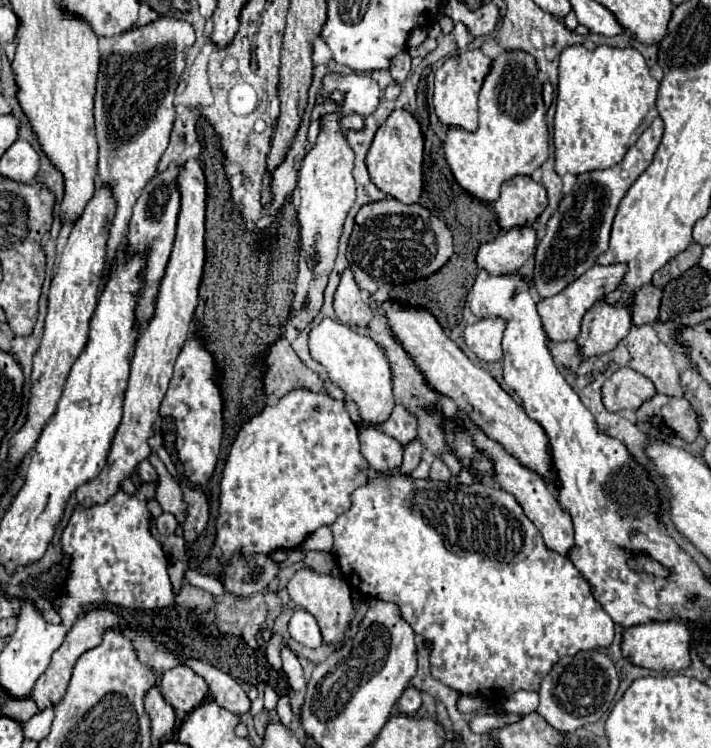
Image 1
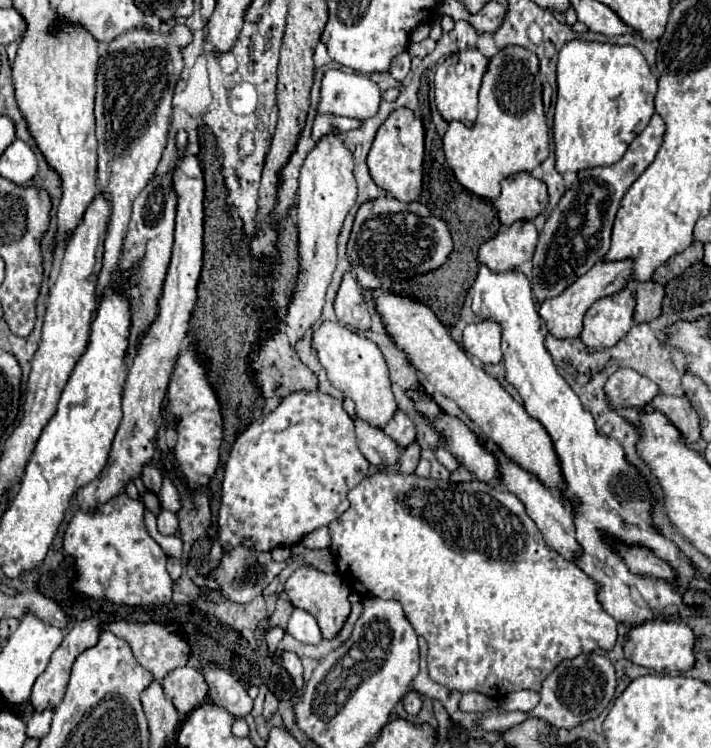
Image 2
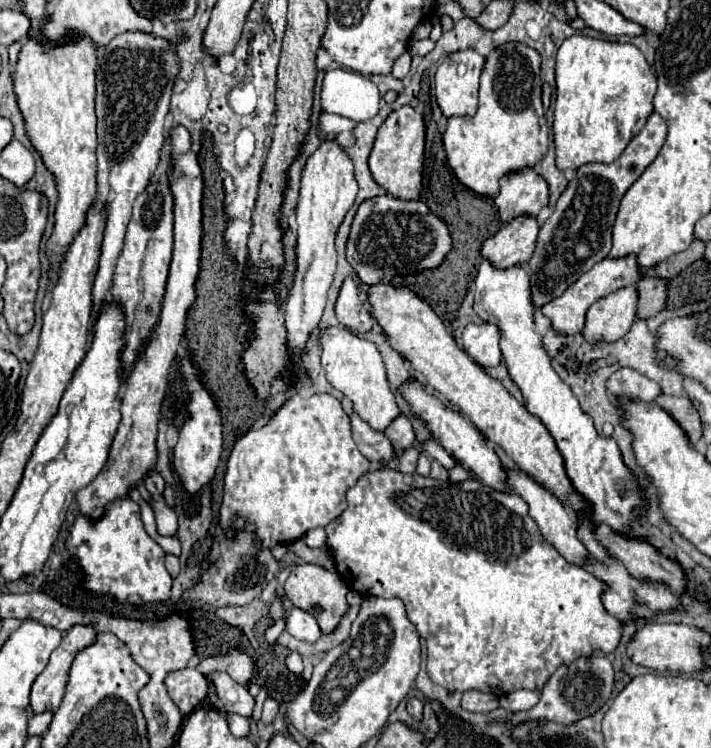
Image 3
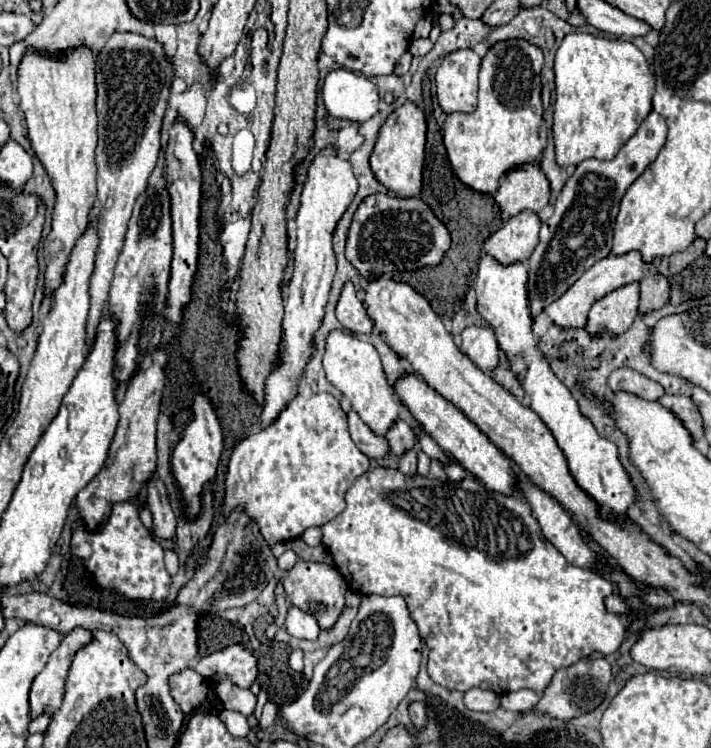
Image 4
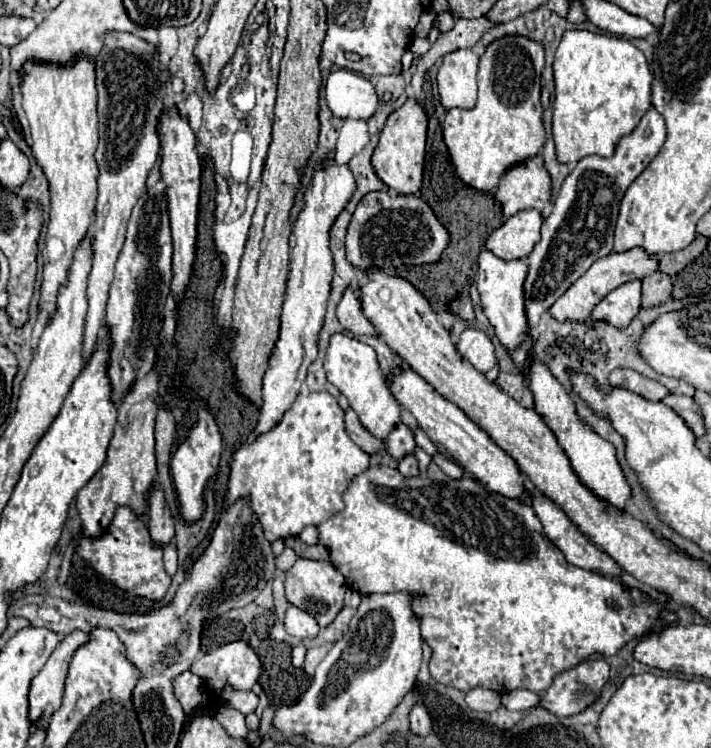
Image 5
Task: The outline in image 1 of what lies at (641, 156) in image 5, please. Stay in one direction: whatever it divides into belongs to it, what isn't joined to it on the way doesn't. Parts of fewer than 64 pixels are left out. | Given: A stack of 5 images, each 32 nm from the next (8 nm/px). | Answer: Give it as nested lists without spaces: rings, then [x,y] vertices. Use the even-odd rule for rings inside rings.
[[[660,118],[652,122],[652,126],[638,138],[638,142],[626,152],[624,160],[608,170],[584,172],[578,176],[578,182],[566,198],[562,198],[558,210],[550,218],[546,226],[546,236],[542,238],[536,250],[536,266],[534,266],[534,290],[540,298],[554,296],[562,292],[570,282],[580,278],[586,270],[596,264],[596,258],[608,248],[612,220],[618,208],[618,202],[624,198],[624,192],[632,186],[632,180],[648,168],[652,156],[662,140],[664,124]]]

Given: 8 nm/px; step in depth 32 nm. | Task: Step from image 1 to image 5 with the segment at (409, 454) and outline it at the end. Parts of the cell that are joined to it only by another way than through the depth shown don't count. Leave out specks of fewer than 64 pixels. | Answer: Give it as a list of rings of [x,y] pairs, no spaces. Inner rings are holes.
[[[414,452],[408,454],[408,456],[404,456],[404,458],[400,460],[398,470],[400,470],[400,474],[404,474],[404,476],[418,476],[418,474],[420,474],[420,472],[418,472],[418,462],[416,462]]]

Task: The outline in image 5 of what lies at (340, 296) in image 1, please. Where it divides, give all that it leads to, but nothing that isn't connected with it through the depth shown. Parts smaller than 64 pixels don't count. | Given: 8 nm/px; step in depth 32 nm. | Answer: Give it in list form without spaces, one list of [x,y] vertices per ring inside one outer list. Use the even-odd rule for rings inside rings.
[[[348,286],[344,290],[344,296],[336,308],[336,316],[340,320],[340,324],[350,330],[352,334],[356,336],[362,336],[362,334],[374,334],[374,326],[372,322],[364,316],[362,308],[360,308],[360,300],[358,296],[354,294],[354,290]]]

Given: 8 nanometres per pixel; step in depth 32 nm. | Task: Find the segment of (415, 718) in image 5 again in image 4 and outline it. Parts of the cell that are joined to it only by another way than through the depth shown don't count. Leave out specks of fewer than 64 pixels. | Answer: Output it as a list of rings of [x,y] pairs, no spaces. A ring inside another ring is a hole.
[[[412,702],[410,706],[408,706],[408,712],[410,712],[410,718],[412,718],[412,722],[418,726],[418,728],[422,728],[424,724],[426,724],[426,712],[424,712],[424,702]]]

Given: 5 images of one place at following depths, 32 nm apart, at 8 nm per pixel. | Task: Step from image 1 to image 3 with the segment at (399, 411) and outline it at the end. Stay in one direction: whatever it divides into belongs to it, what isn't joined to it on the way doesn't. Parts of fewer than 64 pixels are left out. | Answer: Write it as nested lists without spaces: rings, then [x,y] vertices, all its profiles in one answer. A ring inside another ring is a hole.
[[[398,414],[398,416],[388,424],[388,428],[384,430],[384,434],[392,440],[396,452],[406,450],[406,448],[410,448],[410,446],[416,442],[414,428],[412,428],[410,420],[408,420],[404,414]]]

